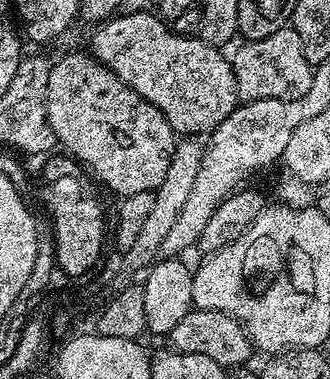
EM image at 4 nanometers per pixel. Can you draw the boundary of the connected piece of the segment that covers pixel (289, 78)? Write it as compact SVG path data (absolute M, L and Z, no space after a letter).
M292 26L270 34L270 38L258 38L241 45L241 48L230 56L236 79L236 94L241 101L266 98L293 100L302 98L302 94L310 90L314 65L303 53L302 38Z

